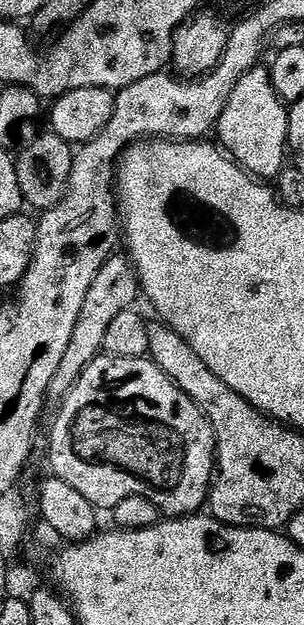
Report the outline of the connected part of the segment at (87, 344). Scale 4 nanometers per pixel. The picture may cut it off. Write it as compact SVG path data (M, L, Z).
M113 255L102 267L102 271L98 271L98 275L82 303L82 311L78 314L78 323L74 326L74 335L70 335L70 344L66 346L66 355L62 355L62 364L58 366L58 371L48 388L49 398L60 399L64 394L69 393L80 377L80 372L96 357L104 353L106 331L110 327L110 322L117 315L122 315L122 311L133 308L137 304L135 301L141 300L141 297L140 276L136 273L136 266L127 256Z

